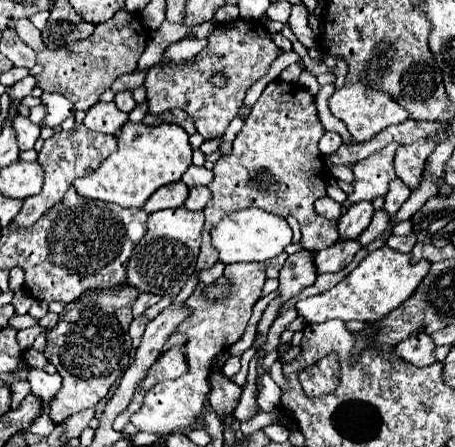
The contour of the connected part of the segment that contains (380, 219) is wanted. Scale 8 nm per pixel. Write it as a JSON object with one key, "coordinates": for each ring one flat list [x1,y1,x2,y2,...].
{"coordinates":[[375,211,375,215,373,215,373,221,369,223,369,227,359,235,359,243,365,247,367,243,371,243,375,237,379,237,385,229,387,229,387,225,389,225,389,217,387,217,387,213,385,211]]}

